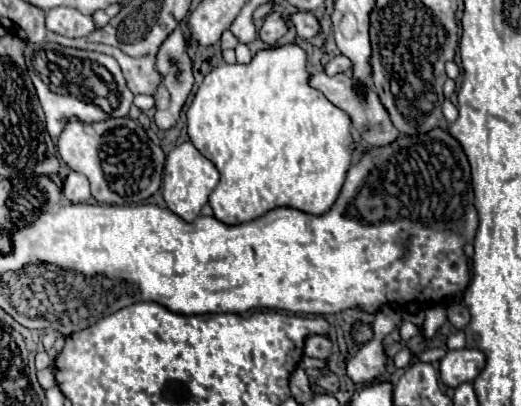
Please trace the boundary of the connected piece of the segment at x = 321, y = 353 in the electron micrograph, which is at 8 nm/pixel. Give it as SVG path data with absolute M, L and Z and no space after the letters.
M309 335L305 339L305 349L303 353L307 357L315 357L315 359L327 359L333 351L333 343L327 335Z

